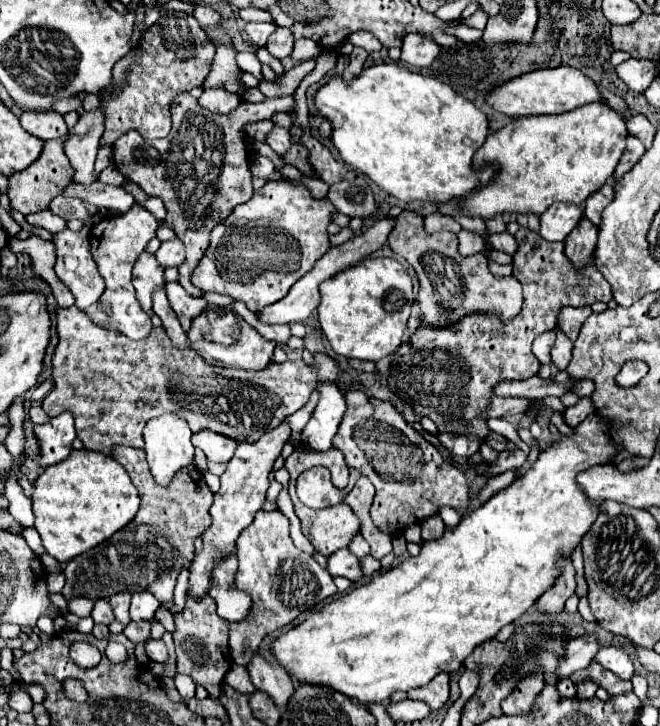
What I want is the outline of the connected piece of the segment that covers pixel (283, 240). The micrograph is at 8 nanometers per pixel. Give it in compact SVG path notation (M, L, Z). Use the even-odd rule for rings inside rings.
M295 181L265 183L259 191L255 191L255 195L247 203L235 207L233 215L229 215L229 219L225 219L225 223L221 223L219 229L215 229L215 233L211 235L209 251L205 251L205 259L201 259L201 263L195 267L191 275L191 283L201 291L215 291L231 299L241 299L253 313L261 311L265 305L283 299L291 289L291 285L297 279L301 279L307 271L311 271L315 261L321 259L321 255L325 255L325 251L329 249L327 225L333 211L335 207L327 199L325 201L313 199L309 189L305 189L301 183ZM259 225L261 225L261 237L239 235L239 233L231 233L229 229L223 229L223 227L237 227L251 231L257 229Z

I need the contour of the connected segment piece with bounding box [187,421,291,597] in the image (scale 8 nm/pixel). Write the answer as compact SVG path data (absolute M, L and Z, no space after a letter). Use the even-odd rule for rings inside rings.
M283 421L273 431L265 433L255 443L239 443L233 459L227 465L227 471L221 475L221 489L215 493L215 501L211 505L211 527L203 533L203 549L195 557L191 565L191 577L189 577L189 589L187 593L193 597L201 597L209 591L211 583L211 569L217 565L221 557L225 557L229 551L235 551L237 535L255 519L255 513L265 503L265 493L269 489L269 473L277 459L277 455L283 449L283 443L289 439L291 429Z

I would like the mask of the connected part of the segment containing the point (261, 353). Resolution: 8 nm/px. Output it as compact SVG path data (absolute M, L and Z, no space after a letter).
M207 311L193 319L189 329L189 339L193 349L213 365L221 367L235 367L235 369L263 369L273 357L273 341L263 339L251 325L241 321L241 335L231 345L219 345L205 337L209 331Z

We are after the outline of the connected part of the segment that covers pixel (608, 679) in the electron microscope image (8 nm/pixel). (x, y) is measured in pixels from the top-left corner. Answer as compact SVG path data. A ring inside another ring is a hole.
M591 661L589 667L585 667L581 671L575 671L569 679L575 685L579 685L583 681L593 681L593 683L601 685L611 695L619 695L619 693L625 693L625 691L633 689L631 681L621 681L621 677L617 677L613 671L601 667L601 663L597 663L597 661Z

